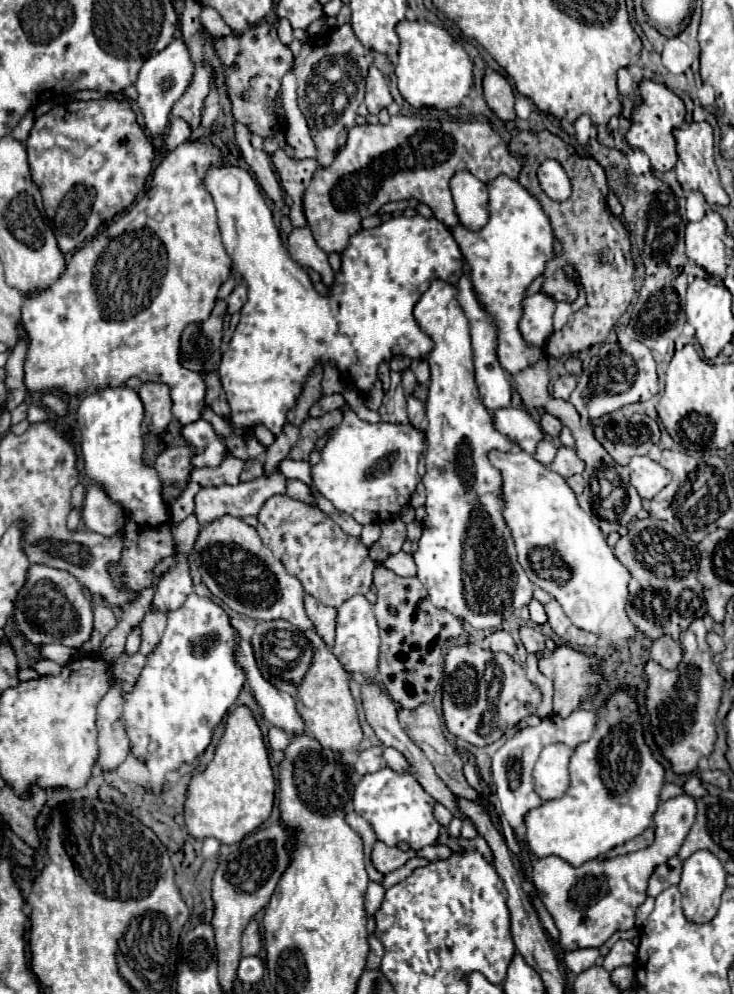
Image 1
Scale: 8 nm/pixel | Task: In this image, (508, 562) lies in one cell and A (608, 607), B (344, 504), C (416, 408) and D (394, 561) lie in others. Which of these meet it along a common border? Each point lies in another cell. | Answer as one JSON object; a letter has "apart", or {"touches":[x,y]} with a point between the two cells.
{"A":{"touches":[504,507]},"B":{"touches":[425,440]},"C":{"touches":[425,414]},"D":{"touches":[415,563]}}

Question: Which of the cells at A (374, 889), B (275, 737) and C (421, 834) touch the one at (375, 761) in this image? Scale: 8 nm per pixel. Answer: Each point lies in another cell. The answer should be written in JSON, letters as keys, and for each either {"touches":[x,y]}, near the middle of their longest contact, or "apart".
{"A":"apart","B":"apart","C":{"touches":[372,772]}}

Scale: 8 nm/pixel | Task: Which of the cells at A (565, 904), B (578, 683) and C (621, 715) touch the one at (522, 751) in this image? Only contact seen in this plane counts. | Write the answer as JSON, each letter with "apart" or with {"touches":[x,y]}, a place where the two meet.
{"A":"apart","B":{"touches":[568,715]},"C":{"touches":[591,734]}}

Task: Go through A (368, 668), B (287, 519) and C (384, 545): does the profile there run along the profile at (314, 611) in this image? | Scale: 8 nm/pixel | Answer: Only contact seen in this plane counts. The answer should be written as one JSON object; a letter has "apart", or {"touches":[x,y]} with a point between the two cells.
{"A":{"touches":[335,627]},"B":{"touches":[318,600]},"C":"apart"}

